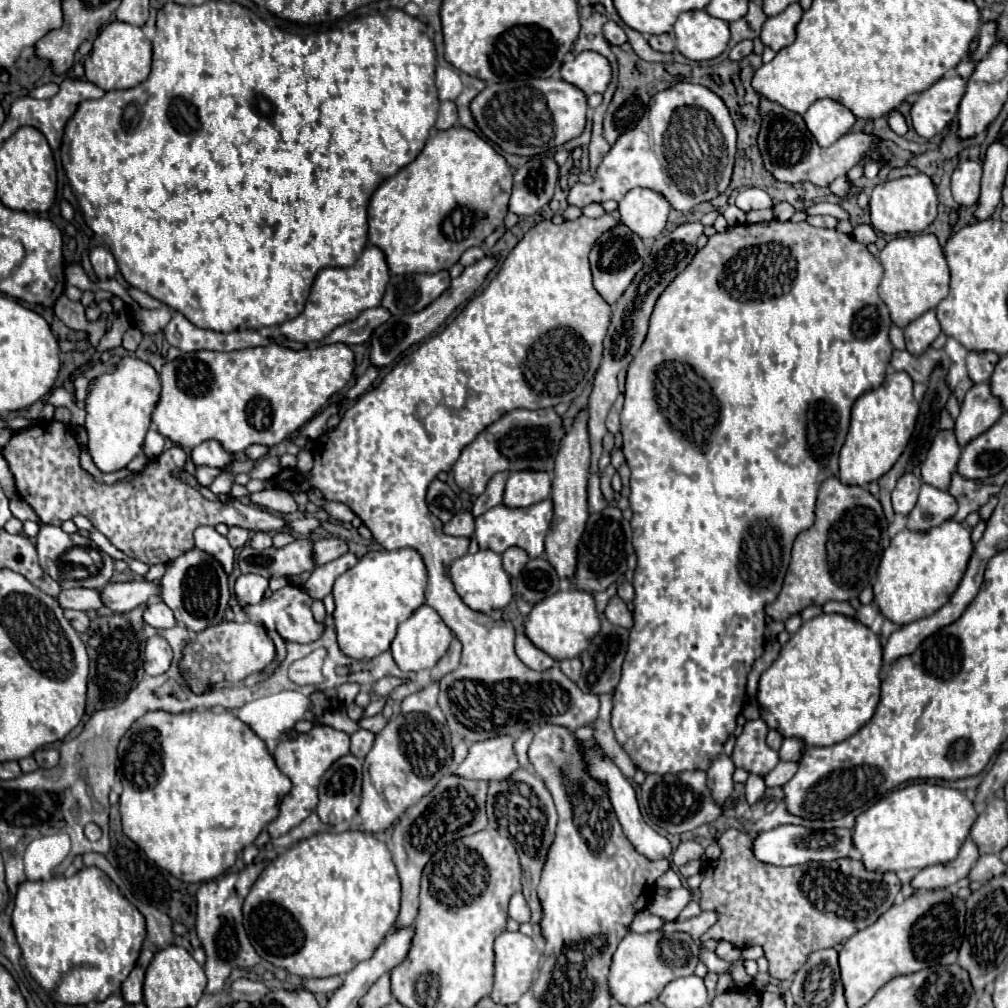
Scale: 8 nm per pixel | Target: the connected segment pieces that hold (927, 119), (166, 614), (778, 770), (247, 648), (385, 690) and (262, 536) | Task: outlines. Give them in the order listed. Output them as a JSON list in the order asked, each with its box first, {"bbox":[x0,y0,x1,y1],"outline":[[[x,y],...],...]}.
[{"bbox":[910,73,966,139],"outline":[[[952,73],[936,81],[930,89],[922,91],[910,109],[914,131],[926,139],[942,133],[944,127],[956,117],[964,89],[966,81]]]},{"bbox":[144,601,176,629],"outline":[[[154,601],[154,603],[148,603],[144,609],[144,623],[158,629],[158,627],[176,625],[176,619],[174,619],[172,611],[168,609],[168,605],[164,605],[162,601]]]},{"bbox":[764,761,798,787],"outline":[[[780,761],[768,775],[764,775],[766,787],[784,787],[796,773],[798,763],[796,761]]]},{"bbox":[182,621,274,693],"outline":[[[222,621],[220,625],[212,625],[198,635],[198,641],[188,643],[184,649],[182,669],[190,677],[188,685],[196,693],[196,677],[200,681],[242,681],[252,673],[264,671],[274,659],[274,643],[268,637],[266,629],[258,623],[236,623]]]},{"bbox":[374,677,408,697],"outline":[[[384,677],[384,679],[380,679],[380,681],[374,685],[374,689],[376,689],[378,695],[388,697],[388,695],[394,691],[394,687],[404,685],[404,683],[408,683],[408,679],[400,679],[400,677]]]},{"bbox":[250,533,272,549],"outline":[[[254,533],[252,539],[250,539],[250,547],[254,549],[268,549],[272,547],[272,535],[270,533]]]}]

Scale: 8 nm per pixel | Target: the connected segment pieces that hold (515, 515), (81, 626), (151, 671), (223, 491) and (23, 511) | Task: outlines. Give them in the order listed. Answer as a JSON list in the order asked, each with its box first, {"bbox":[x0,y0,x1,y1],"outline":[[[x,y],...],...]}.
[{"bbox":[474,499,552,559],"outline":[[[544,499],[524,509],[508,509],[504,505],[498,505],[486,511],[484,515],[476,517],[474,539],[478,541],[480,549],[504,553],[508,547],[520,547],[528,553],[530,559],[536,559],[536,557],[542,557],[544,553],[544,537],[548,533],[550,521],[552,521],[552,501],[550,499]]]},{"bbox":[64,609,90,633],"outline":[[[68,609],[64,615],[68,617],[68,621],[72,623],[72,627],[74,627],[78,633],[84,633],[84,631],[88,631],[88,627],[90,627],[90,619],[88,619],[88,615],[86,615],[86,613]]]},{"bbox":[144,635,172,675],"outline":[[[154,635],[146,641],[144,649],[144,671],[148,675],[162,675],[172,665],[172,649],[166,639]]]},{"bbox":[210,471,232,495],"outline":[[[222,471],[220,477],[214,479],[214,483],[210,485],[210,491],[214,495],[230,495],[230,489],[232,489],[232,475],[228,471]]]},{"bbox":[10,499,36,521],"outline":[[[12,499],[12,501],[10,501],[10,509],[12,509],[12,515],[14,515],[16,519],[20,519],[20,521],[26,521],[26,519],[36,521],[36,513],[32,513],[32,507],[26,505],[26,503],[20,501],[20,499]]]}]

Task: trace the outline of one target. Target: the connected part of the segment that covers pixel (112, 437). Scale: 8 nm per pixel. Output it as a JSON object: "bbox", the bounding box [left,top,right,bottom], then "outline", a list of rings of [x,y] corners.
{"bbox":[86,357,160,473],"outline":[[[122,357],[114,373],[96,377],[96,385],[86,397],[88,453],[104,473],[124,469],[134,457],[142,455],[144,439],[150,427],[150,413],[160,397],[158,373],[136,357]]]}

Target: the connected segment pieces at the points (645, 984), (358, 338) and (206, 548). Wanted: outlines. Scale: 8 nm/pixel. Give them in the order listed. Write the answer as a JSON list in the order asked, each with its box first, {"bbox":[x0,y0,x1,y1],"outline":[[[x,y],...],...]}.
[{"bbox":[610,931,700,1007],"outline":[[[632,931],[620,941],[612,957],[610,993],[614,1001],[618,1001],[620,1005],[640,1007],[656,999],[670,981],[692,975],[698,961],[700,961],[700,943],[684,931],[674,931],[670,935],[666,935],[664,931],[650,931],[638,935]]]},{"bbox":[318,307,390,345],"outline":[[[382,307],[366,309],[354,321],[336,327],[328,337],[318,341],[318,345],[332,345],[332,343],[354,345],[354,343],[364,343],[364,341],[368,341],[372,331],[378,325],[382,325],[384,321],[388,321],[388,319],[390,319],[390,313],[386,309],[382,309]]]},{"bbox":[194,527,234,575],"outline":[[[200,527],[194,531],[194,539],[196,539],[196,547],[202,549],[204,553],[212,555],[216,561],[222,563],[224,571],[230,575],[232,573],[232,565],[234,565],[234,549],[230,547],[228,539],[222,537],[220,533],[214,531],[214,527]]]}]

